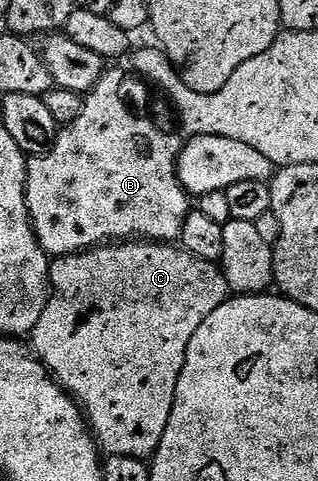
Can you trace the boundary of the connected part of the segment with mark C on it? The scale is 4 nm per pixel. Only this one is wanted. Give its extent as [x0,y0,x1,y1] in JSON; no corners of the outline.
[32,238,231,461]

